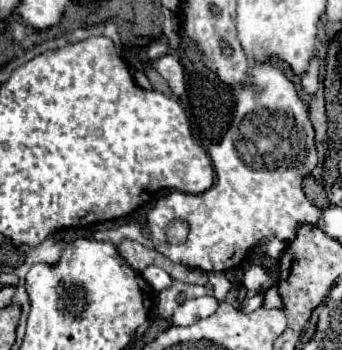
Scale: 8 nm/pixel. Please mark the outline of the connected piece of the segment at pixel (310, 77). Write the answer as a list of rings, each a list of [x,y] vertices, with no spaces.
[[[313,58],[309,68],[307,68],[307,74],[303,74],[303,88],[309,92],[309,94],[315,94],[317,90],[317,68],[319,68],[319,62]]]

